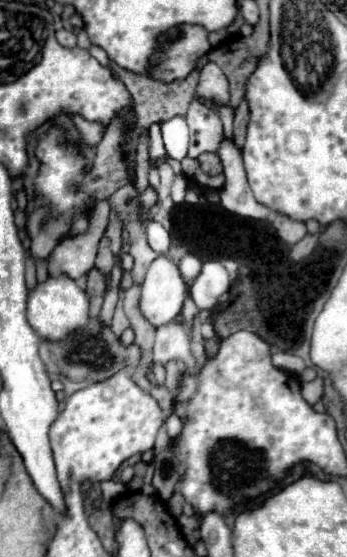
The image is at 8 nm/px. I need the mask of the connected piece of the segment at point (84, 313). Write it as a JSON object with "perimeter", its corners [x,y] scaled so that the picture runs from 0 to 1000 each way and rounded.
{"perimeter":[[[199,496],[135,499],[112,506],[78,531],[78,575],[130,610],[182,610],[199,596],[245,585],[256,578],[256,539],[251,528]]]}

